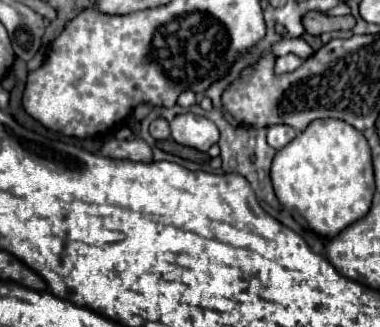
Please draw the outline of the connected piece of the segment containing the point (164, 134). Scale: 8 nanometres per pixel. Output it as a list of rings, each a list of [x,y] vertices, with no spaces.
[[[162,117],[154,119],[154,121],[150,123],[150,135],[152,135],[154,139],[168,139],[168,137],[170,137],[168,121],[166,121],[166,119],[162,119]]]

